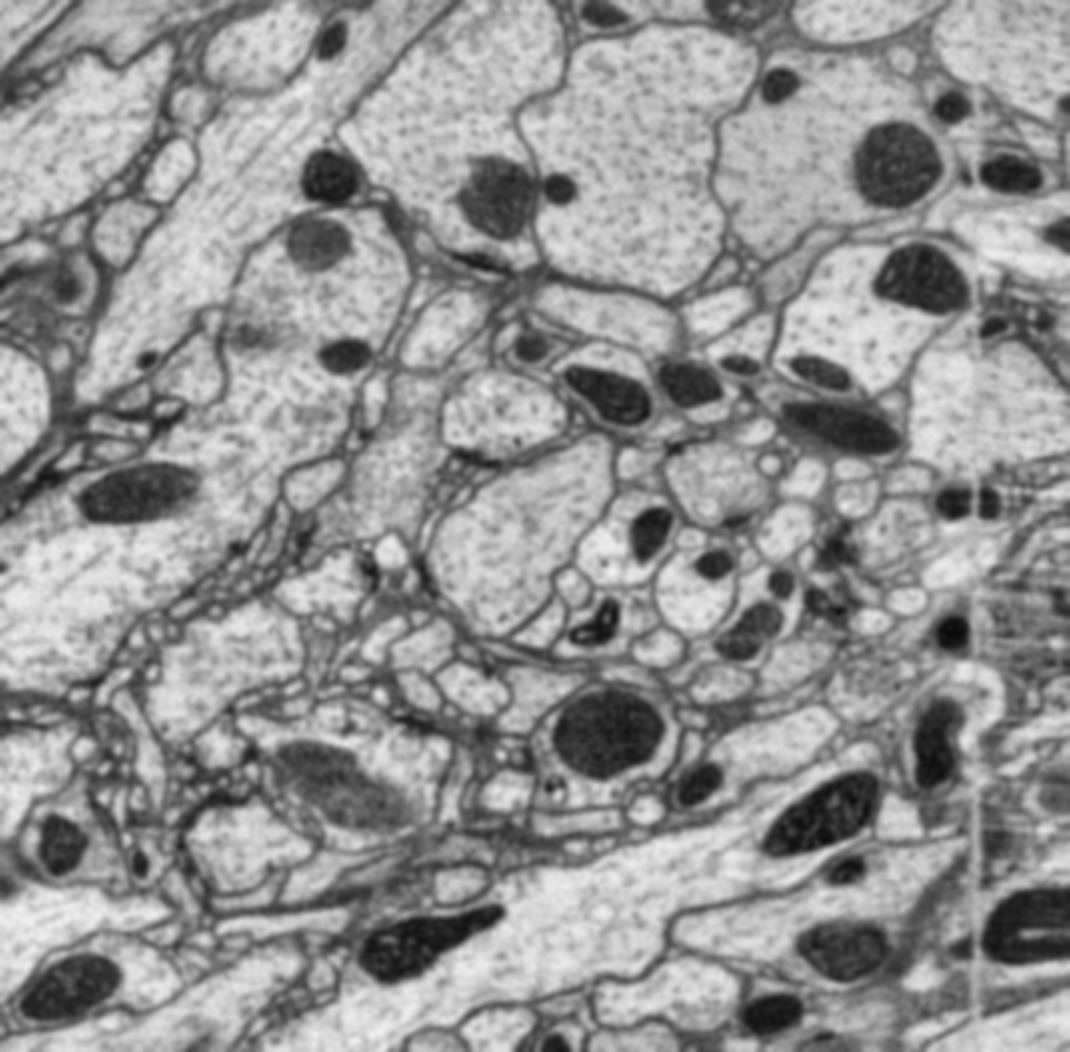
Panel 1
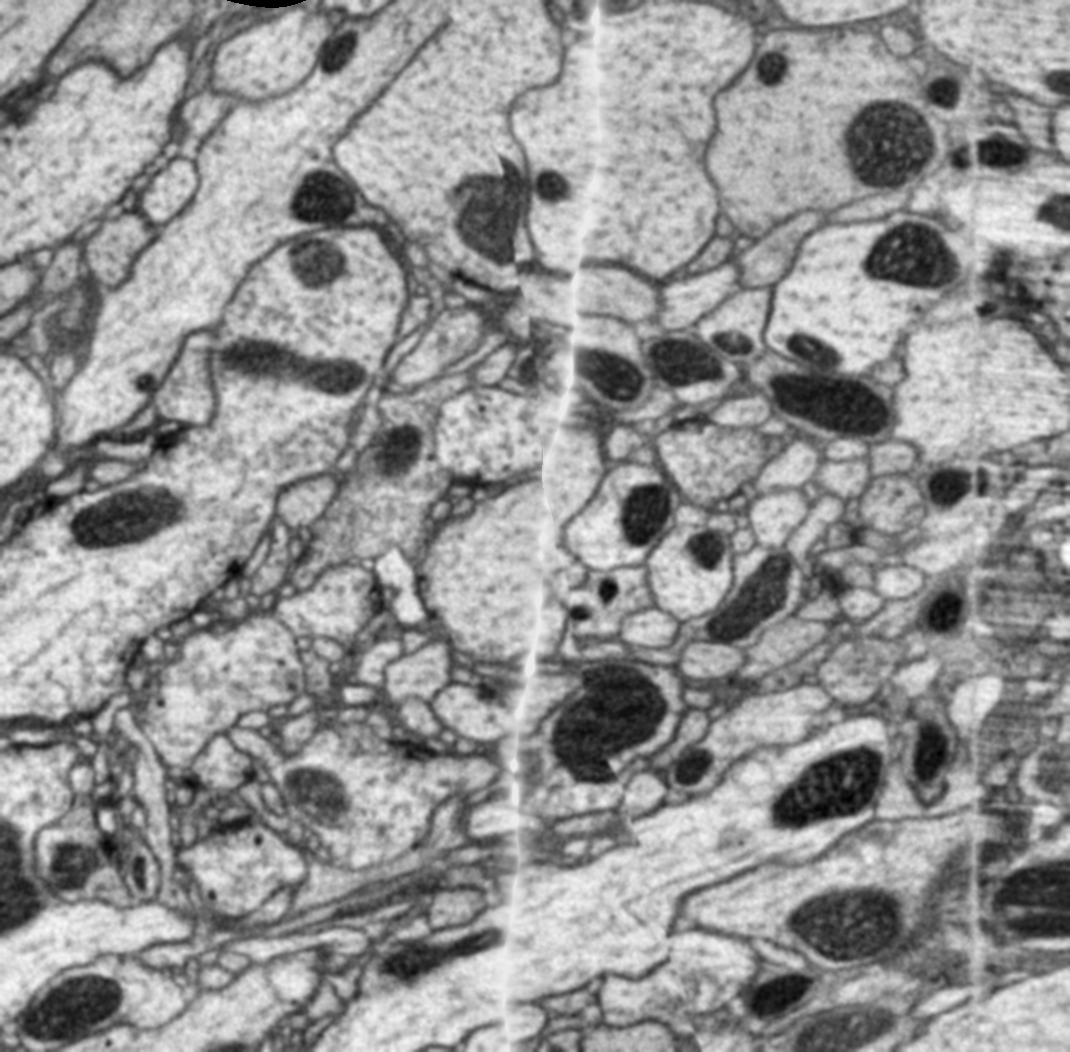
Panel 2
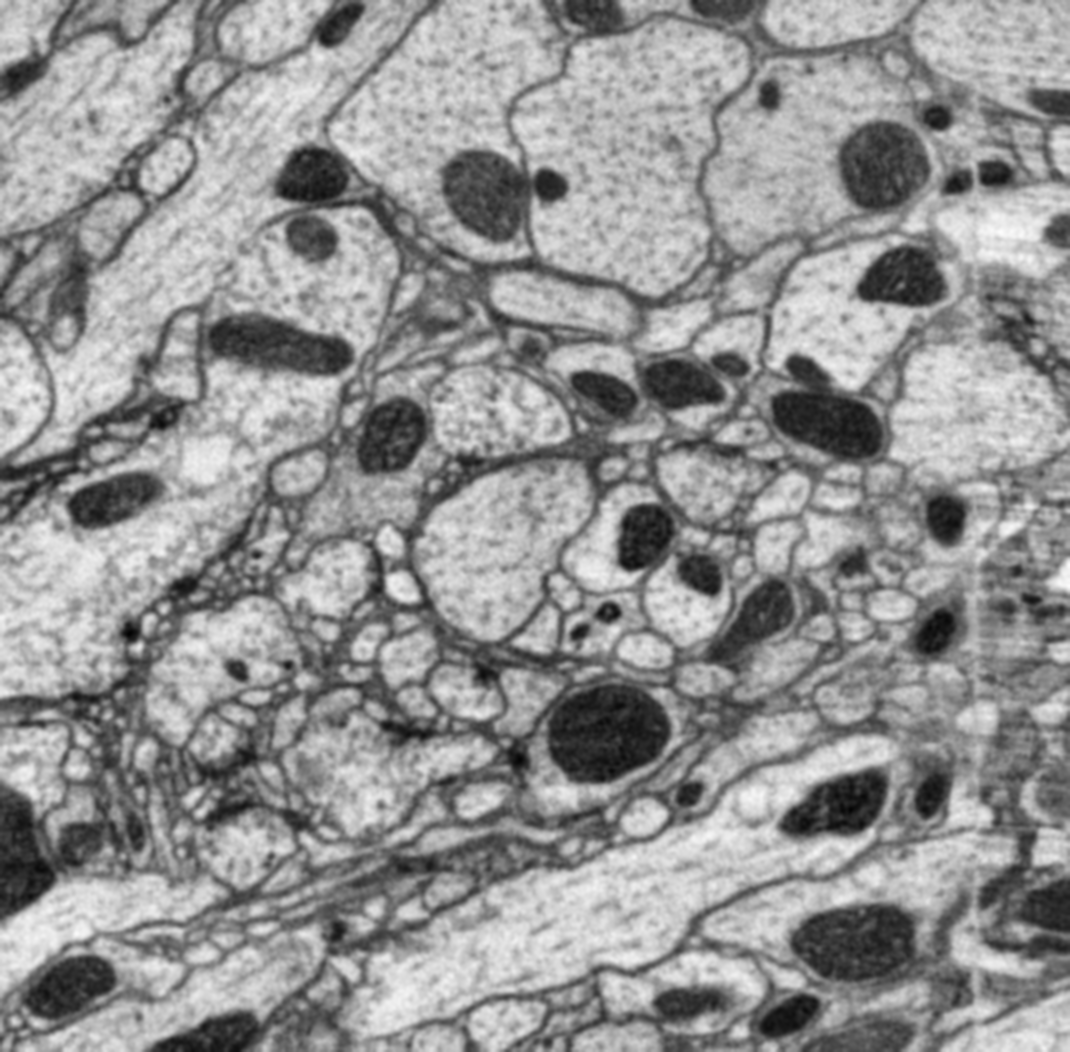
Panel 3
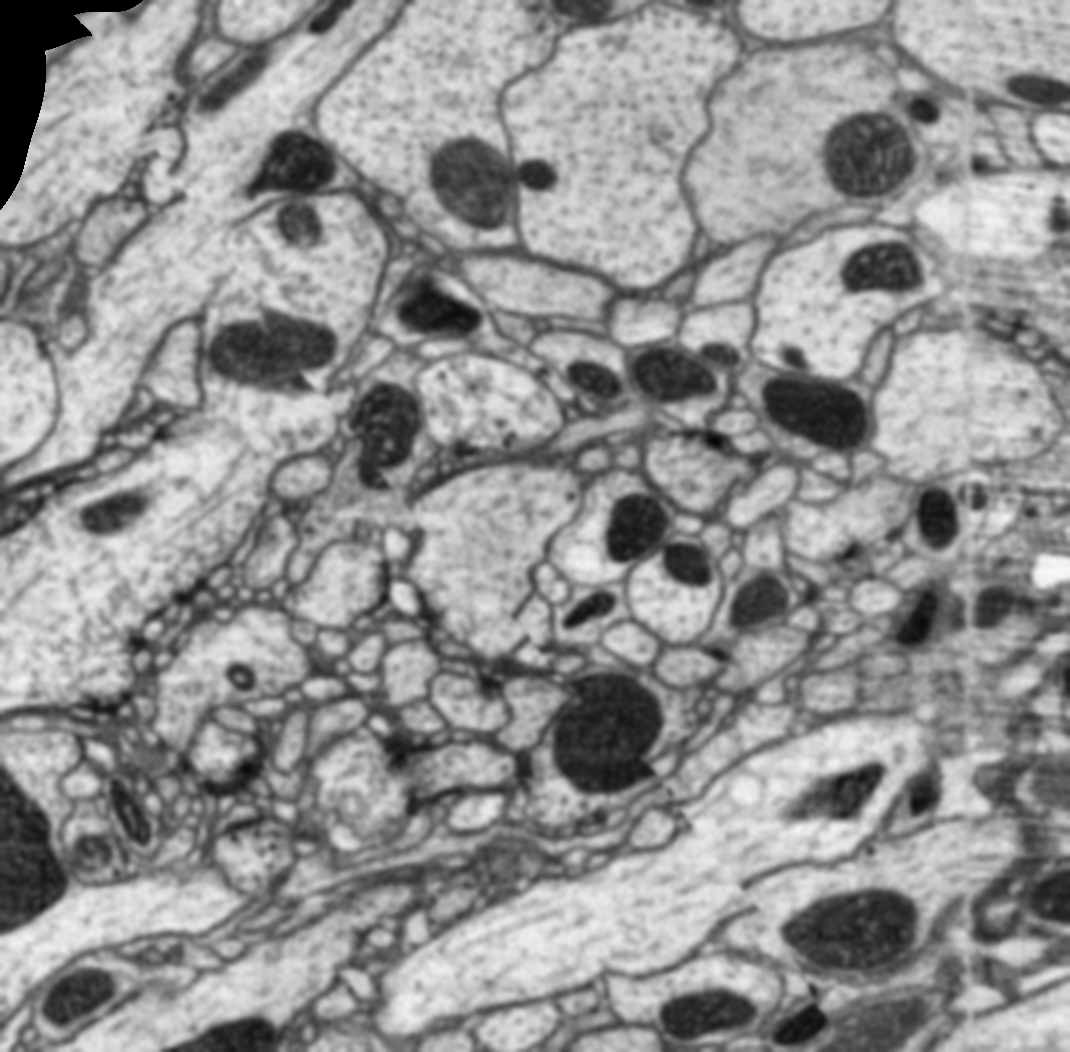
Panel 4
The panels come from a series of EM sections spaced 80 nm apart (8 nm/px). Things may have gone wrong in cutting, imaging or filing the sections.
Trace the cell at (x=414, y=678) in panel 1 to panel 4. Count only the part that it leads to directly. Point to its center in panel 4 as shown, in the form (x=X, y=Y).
(x=419, y=716)

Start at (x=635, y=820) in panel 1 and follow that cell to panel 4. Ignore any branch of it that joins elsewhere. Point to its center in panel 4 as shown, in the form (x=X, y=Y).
(x=654, y=828)

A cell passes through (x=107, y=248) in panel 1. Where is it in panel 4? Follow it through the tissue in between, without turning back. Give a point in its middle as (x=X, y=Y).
(x=110, y=223)

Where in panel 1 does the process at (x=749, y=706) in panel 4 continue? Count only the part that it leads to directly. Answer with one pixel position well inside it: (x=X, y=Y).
(x=772, y=748)

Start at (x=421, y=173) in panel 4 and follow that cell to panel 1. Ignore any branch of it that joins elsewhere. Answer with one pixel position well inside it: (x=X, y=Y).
(x=440, y=133)

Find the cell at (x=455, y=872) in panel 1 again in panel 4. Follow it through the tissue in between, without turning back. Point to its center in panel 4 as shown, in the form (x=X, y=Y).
(x=453, y=903)

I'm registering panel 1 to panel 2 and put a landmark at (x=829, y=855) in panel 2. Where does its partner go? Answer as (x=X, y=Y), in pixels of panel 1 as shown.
(x=831, y=876)

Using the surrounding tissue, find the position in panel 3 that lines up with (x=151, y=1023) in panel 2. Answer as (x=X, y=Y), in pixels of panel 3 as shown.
(x=149, y=1002)

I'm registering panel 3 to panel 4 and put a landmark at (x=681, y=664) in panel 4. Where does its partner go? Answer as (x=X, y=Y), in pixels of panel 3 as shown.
(x=688, y=674)

